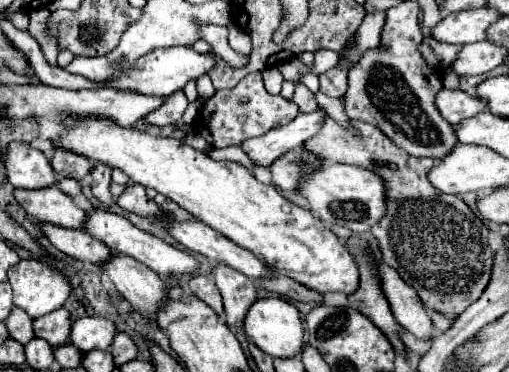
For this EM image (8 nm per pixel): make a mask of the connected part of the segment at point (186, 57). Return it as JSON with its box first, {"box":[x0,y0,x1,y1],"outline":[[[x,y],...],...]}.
{"box":[108,47,216,95],"outline":[[[192,47],[156,49],[140,57],[140,61],[132,67],[132,73],[128,73],[128,77],[120,77],[120,81],[110,81],[108,87],[134,89],[146,95],[172,95],[176,91],[182,91],[188,81],[198,81],[202,75],[208,75],[214,67],[216,57],[212,57],[210,53],[198,53]]]}

